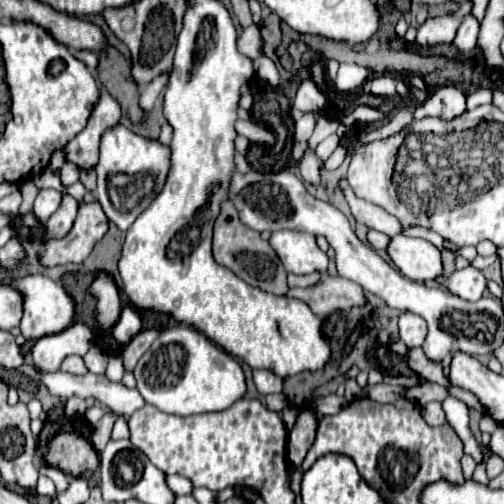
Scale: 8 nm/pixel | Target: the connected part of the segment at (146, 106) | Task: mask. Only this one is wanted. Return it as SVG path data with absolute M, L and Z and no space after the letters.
M160 73L148 85L142 87L142 91L140 91L140 107L144 111L150 111L152 109L154 101L158 99L158 95L160 95L162 87L166 87L166 83L168 83L168 73Z

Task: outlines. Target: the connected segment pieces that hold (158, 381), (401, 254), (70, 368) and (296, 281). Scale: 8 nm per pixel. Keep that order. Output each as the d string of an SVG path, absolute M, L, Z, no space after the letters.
M190 325L164 329L138 361L134 375L146 403L176 415L224 411L246 395L246 377L240 363Z
M394 235L390 237L386 253L400 273L412 281L434 281L442 275L440 251L426 239Z
M66 357L64 365L62 365L62 371L70 373L70 375L86 375L88 373L82 357Z
M312 273L312 277L304 277L304 275L288 275L288 285L290 287L308 287L314 285L320 277L316 277L316 273Z

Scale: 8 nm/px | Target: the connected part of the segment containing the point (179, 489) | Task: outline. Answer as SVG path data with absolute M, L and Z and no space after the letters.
M167 474L166 482L172 491L177 495L189 495L192 493L193 485L190 480L176 474Z

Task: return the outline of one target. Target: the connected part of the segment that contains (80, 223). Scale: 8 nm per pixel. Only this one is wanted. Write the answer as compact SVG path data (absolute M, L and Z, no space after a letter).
M98 203L80 205L78 217L74 221L74 227L70 233L62 239L48 239L40 249L40 259L44 265L62 265L62 263L82 263L94 243L102 239L102 235L108 231L108 219L104 217L104 211Z

